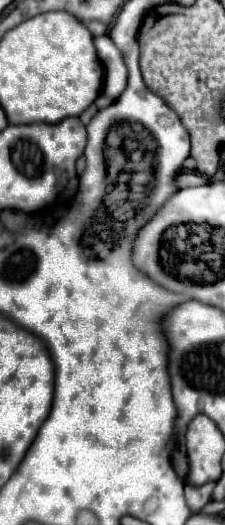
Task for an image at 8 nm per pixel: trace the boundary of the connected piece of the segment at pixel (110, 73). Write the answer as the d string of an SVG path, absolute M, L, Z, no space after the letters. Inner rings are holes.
M95 36L93 38L95 50L99 60L105 66L105 80L103 80L103 90L95 100L97 108L105 108L111 102L115 102L115 98L125 90L127 84L127 68L123 64L123 56L121 52L115 48L115 44L111 42L109 36Z

